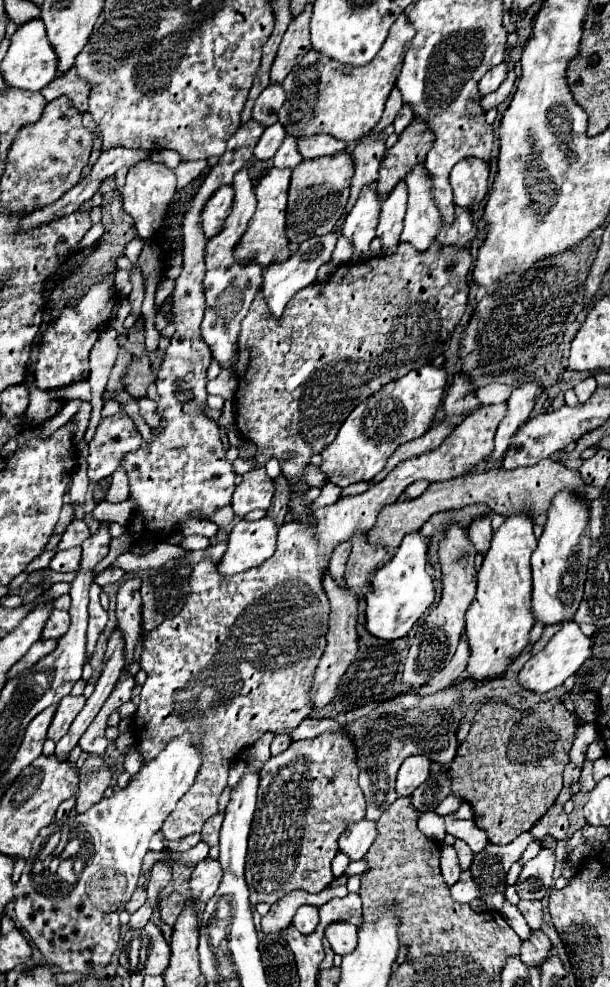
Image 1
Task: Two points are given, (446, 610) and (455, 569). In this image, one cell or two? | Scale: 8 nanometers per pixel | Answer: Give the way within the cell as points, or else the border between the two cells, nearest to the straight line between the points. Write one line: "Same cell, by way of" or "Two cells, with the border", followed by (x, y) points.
Same cell, by way of (458, 591)

